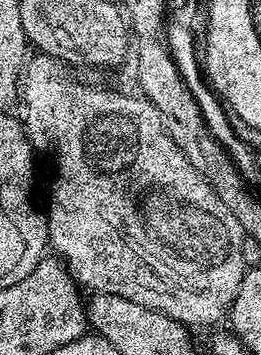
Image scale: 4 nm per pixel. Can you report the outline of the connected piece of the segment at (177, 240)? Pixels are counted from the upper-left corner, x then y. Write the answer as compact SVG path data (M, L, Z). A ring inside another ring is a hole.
M35 55L28 60L21 78L21 101L22 104L27 104L27 117L25 116L27 137L36 154L47 153L48 159L51 160L51 202L48 203L47 209L45 208L47 239L50 248L62 258L76 282L83 287L88 285L88 290L121 295L121 299L141 303L141 307L149 307L153 311L161 311L188 327L215 325L222 317L224 320L231 312L233 299L237 299L237 291L241 287L241 279L245 272L241 259L241 243L245 234L241 223L233 215L233 211L229 211L229 207L221 203L217 191L213 191L213 187L201 176L197 167L193 167L193 163L185 159L181 147L173 143L152 101L148 101L142 95L130 97L127 93L114 93L111 89L98 89L95 85L86 85L83 81L63 77L67 69L68 66L58 61L56 57Z

